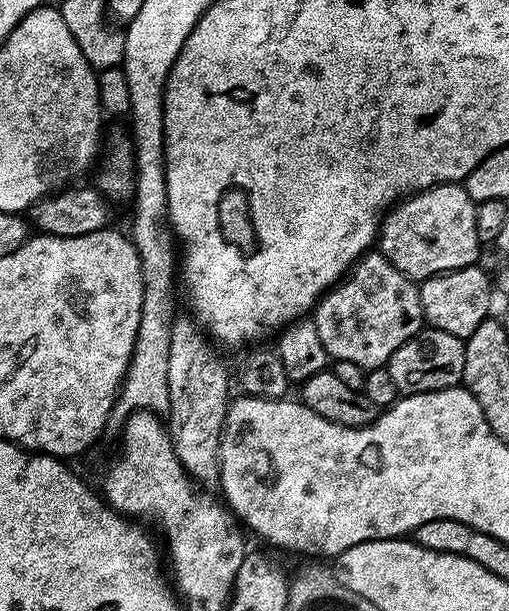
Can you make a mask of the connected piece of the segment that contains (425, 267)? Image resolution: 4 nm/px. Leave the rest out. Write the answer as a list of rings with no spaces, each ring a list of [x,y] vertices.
[[[463,183],[435,184],[433,188],[425,188],[413,192],[411,196],[401,199],[385,215],[378,233],[378,248],[392,265],[402,274],[406,274],[412,280],[423,282],[443,272],[453,272],[463,268],[471,268],[482,251],[482,245],[478,238],[478,229],[474,222],[476,217],[475,200],[466,194]]]

